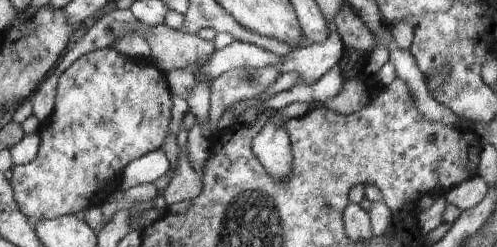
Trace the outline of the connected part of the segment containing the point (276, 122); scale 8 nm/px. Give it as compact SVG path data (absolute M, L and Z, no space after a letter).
M299 102L278 110L278 115L274 115L251 141L254 155L274 181L290 179L293 155L290 137L284 129L284 123L292 117L299 117L304 111L305 106Z

